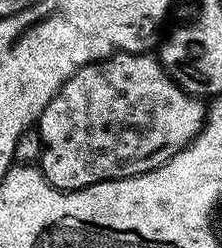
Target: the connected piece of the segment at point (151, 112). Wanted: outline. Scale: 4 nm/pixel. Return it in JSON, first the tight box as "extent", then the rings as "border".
{"extent":[37,52,205,192],"border":[[[116,52],[106,60],[96,60],[78,68],[57,90],[37,121],[42,144],[37,167],[47,183],[61,192],[77,192],[106,180],[128,180],[161,167],[195,141],[205,123],[205,104],[198,96],[188,96],[154,55]]]}

